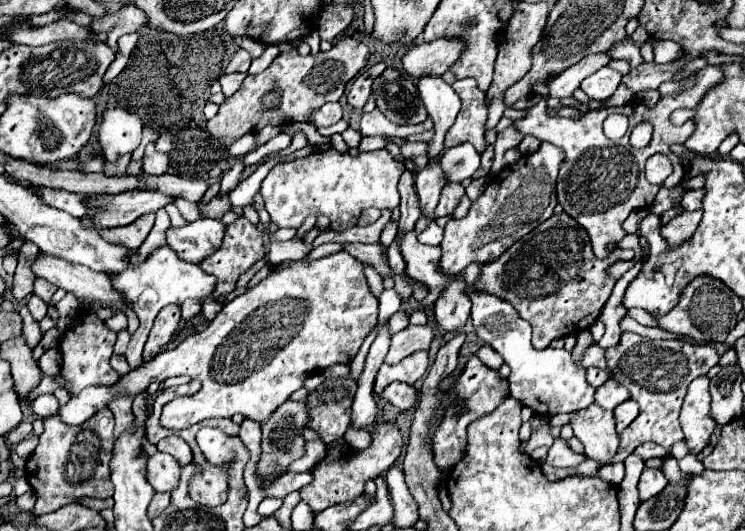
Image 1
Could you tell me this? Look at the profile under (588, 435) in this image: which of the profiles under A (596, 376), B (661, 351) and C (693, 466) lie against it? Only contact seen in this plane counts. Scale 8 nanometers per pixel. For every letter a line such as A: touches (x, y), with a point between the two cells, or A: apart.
A: apart
B: touches (618, 448)
C: apart

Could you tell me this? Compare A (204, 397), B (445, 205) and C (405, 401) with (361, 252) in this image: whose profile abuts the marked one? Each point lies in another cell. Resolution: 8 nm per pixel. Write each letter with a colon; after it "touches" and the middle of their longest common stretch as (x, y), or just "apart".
A: touches (354, 256)
B: apart
C: apart

